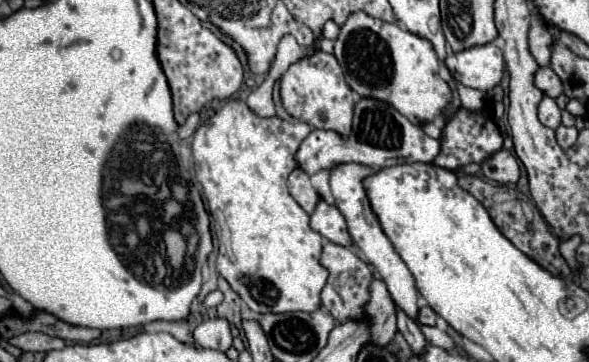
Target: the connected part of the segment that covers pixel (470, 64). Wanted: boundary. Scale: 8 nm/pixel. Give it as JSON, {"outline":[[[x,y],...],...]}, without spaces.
{"outline":[[[477,45],[445,59],[451,77],[465,87],[491,91],[503,77],[503,53],[493,45]]]}

